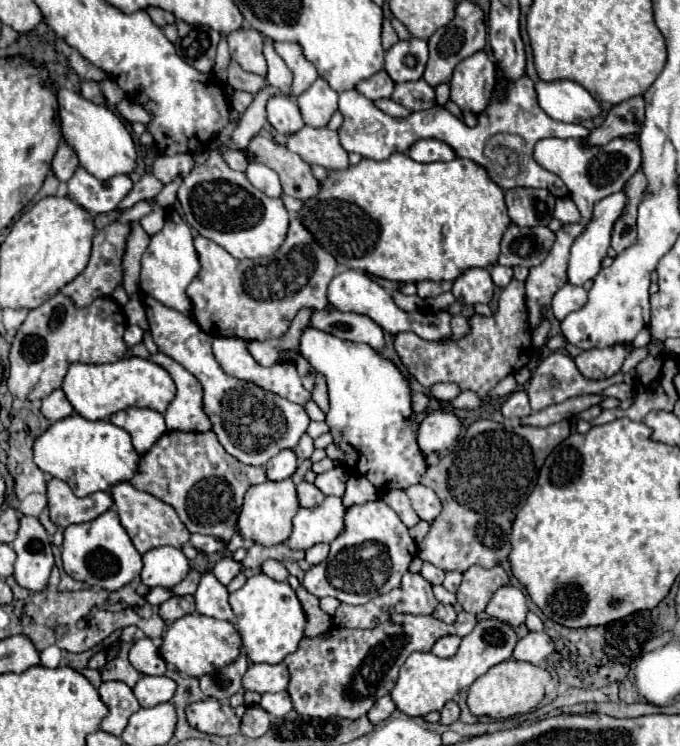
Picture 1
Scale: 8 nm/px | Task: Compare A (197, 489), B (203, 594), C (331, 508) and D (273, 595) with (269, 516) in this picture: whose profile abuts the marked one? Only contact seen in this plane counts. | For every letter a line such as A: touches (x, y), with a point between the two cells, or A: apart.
A: touches (242, 502)
B: apart
C: touches (291, 525)
D: apart

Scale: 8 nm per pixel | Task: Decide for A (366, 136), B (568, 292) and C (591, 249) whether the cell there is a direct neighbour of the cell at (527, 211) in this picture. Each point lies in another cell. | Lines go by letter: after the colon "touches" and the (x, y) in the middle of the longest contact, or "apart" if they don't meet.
A: touches (533, 188)
B: apart
C: apart

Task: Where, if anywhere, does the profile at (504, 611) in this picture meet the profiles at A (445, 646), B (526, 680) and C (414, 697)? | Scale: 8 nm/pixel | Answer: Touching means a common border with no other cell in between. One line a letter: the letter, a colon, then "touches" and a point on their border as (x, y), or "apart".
A: apart
B: apart
C: touches (502, 621)

